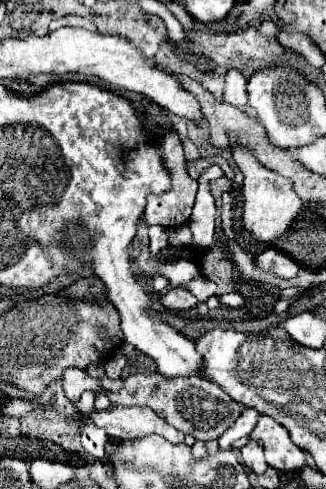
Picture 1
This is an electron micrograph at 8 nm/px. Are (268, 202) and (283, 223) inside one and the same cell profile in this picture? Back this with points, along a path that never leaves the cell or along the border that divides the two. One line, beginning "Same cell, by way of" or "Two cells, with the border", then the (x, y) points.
Same cell, by way of (274, 212)

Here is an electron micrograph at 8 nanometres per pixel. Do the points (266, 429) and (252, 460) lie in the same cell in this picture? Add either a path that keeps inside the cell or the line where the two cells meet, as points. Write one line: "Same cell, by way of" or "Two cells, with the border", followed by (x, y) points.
Two cells, with the border (250, 440), (261, 442), (261, 445), (264, 447), (265, 459), (267, 460), (267, 463), (270, 466)

